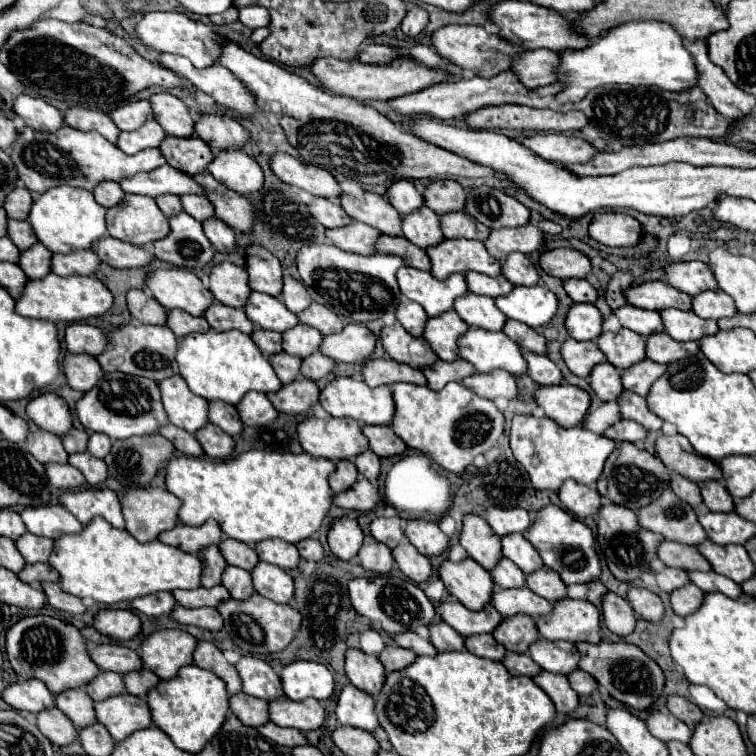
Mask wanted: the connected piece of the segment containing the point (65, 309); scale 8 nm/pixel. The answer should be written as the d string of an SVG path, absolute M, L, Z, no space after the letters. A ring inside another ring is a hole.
M49 273L43 279L29 279L23 297L17 301L15 311L29 319L43 319L53 323L79 323L89 317L101 317L105 315L113 305L111 291L95 277L59 277L55 273Z

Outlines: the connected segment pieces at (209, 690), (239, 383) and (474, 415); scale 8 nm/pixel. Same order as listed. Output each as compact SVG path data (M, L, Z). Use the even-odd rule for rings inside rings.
M187 665L181 667L179 675L171 681L161 681L159 687L151 689L145 697L145 701L151 707L153 723L163 729L173 743L191 753L197 755L203 751L203 747L211 741L211 737L223 727L229 709L229 693L223 683L215 673L201 669L197 665Z
M211 329L207 333L187 335L179 339L177 363L179 375L187 381L189 389L207 401L225 401L229 405L239 405L243 395L249 391L275 393L283 387L269 359L257 349L253 339L241 331L219 333Z
M411 383L391 385L395 399L395 419L391 429L405 441L407 447L429 455L437 465L451 473L463 473L479 453L493 449L505 429L505 417L495 407L461 383L447 383L443 391L431 391Z

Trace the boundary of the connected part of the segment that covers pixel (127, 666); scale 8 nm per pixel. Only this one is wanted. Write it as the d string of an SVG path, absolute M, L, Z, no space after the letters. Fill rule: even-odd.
M117 643L99 645L97 649L93 649L89 653L101 671L113 671L119 675L127 675L127 671L141 671L143 669L143 661L139 659L139 655L133 649L117 645Z

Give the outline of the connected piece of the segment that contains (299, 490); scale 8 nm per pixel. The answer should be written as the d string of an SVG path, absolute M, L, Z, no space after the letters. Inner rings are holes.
M247 451L235 459L211 461L195 457L173 457L167 467L167 491L183 501L179 519L183 525L199 527L207 519L215 519L223 533L247 545L257 545L265 539L283 539L287 543L299 543L315 537L323 519L333 507L333 491L329 487L329 475L335 471L335 461L315 459L307 453L275 453L275 451Z

